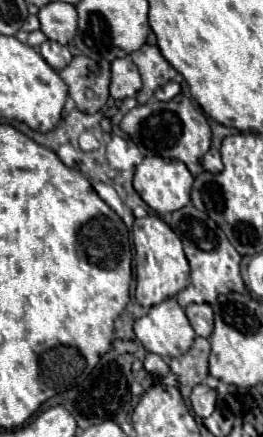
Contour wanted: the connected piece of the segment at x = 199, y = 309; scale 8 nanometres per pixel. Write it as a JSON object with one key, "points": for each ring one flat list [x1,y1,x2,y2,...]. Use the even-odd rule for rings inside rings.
{"points":[[190,304,186,306,186,316,198,336,208,338,214,328,214,312,210,304]]}

